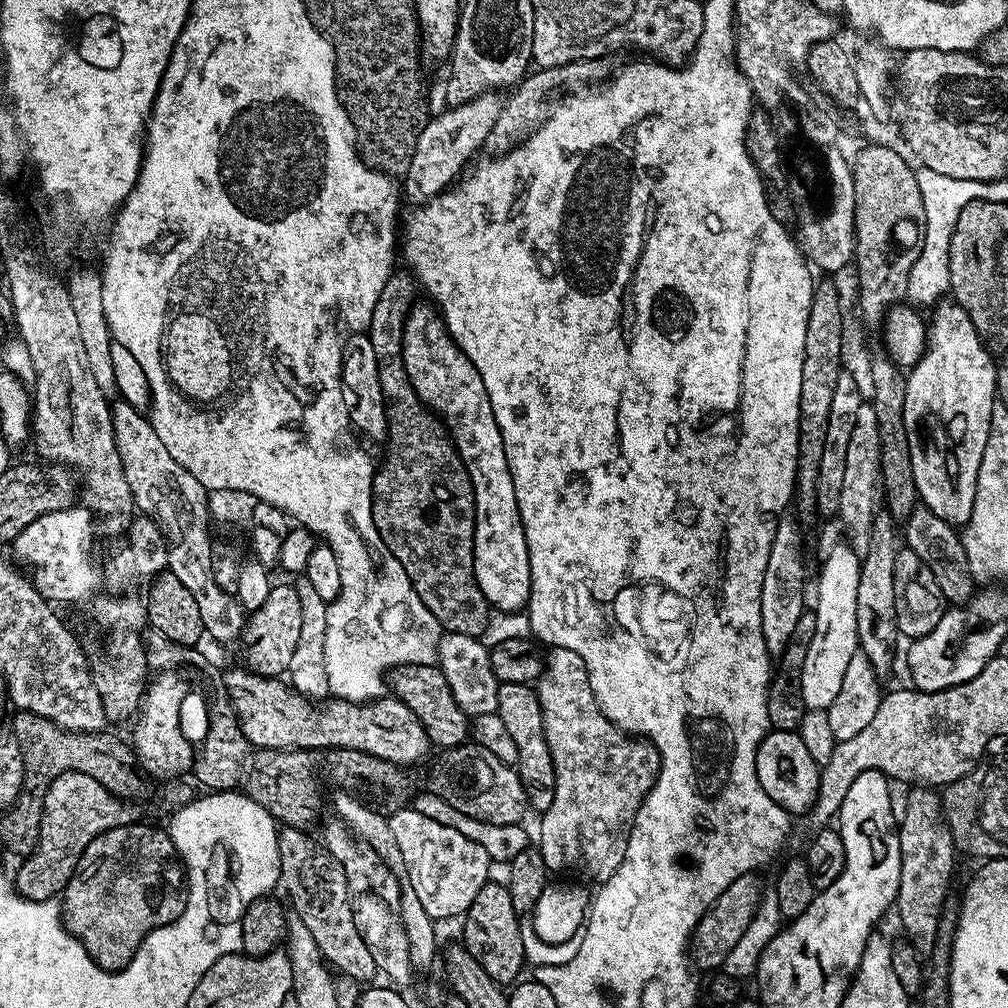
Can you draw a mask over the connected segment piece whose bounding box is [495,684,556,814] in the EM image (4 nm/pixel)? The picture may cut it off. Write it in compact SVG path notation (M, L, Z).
M500 684L495 713L502 718L510 738L514 738L514 746L518 746L516 764L524 783L529 809L536 814L550 810L550 802L554 802L556 775L550 750L546 746L546 734L542 726L542 706L536 697L535 687L526 684Z

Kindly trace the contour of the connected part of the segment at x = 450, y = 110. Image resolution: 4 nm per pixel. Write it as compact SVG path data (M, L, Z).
M495 91L482 93L465 104L456 107L445 107L445 112L440 112L437 116L435 113L429 119L428 125L424 127L418 138L418 146L414 146L414 158L410 158L410 170L402 178L402 192L407 199L409 196L412 200L427 202L441 195L447 189L444 187L448 183L451 185L465 171L464 163L475 154L476 150L479 151L483 147L485 138L490 134L490 130L493 130L498 116L502 113L505 101L498 97L500 96Z

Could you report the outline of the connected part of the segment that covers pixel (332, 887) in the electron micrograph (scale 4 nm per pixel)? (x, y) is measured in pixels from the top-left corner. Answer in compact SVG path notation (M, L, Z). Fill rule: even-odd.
M290 827L277 833L281 887L285 888L290 898L293 913L313 935L325 963L361 984L369 983L377 976L378 969L354 926L349 871L343 861L333 858L328 849L318 844L313 846L306 835L303 829Z

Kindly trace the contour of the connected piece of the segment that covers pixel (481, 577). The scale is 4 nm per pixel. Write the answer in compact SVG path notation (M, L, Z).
M417 303L408 314L404 323L404 365L406 374L423 404L437 413L448 429L452 443L460 452L462 462L472 479L472 489L476 495L476 543L474 545L474 563L476 581L484 597L496 610L520 610L525 607L532 592L530 582L530 562L524 547L524 527L519 520L519 510L514 494L514 478L508 472L506 450L500 442L500 431L492 419L490 398L485 394L482 378L476 375L469 365L466 354L452 343L452 335L445 329L444 317L431 303Z

